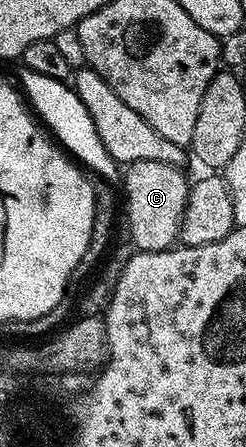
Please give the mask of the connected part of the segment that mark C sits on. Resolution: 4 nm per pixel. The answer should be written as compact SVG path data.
M136 162L127 164L120 181L120 192L126 195L126 224L130 227L130 240L139 252L162 252L165 248L175 247L182 231L182 215L186 209L186 199L190 193L190 184L182 173L181 167L164 162Z

